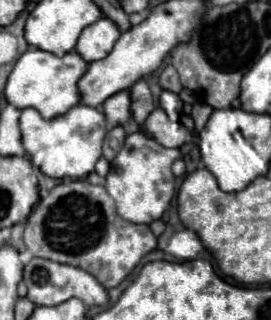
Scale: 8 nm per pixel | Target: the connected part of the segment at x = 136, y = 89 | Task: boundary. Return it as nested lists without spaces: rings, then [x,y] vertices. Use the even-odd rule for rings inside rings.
[[[144,79],[136,81],[132,87],[130,87],[130,99],[132,99],[132,115],[136,119],[138,125],[142,125],[142,121],[150,115],[150,111],[154,109],[154,101],[152,101],[152,95],[150,95],[150,89],[146,85]]]

